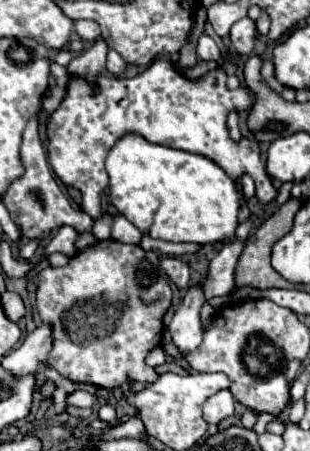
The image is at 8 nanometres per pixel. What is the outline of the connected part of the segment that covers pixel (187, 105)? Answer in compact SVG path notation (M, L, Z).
M156 59L146 71L132 79L120 77L98 77L100 93L92 91L92 85L72 77L68 93L60 107L50 115L48 123L48 161L54 173L64 185L82 191L82 209L92 217L100 219L100 193L108 185L108 175L104 161L114 141L122 133L142 133L152 143L160 143L172 149L190 151L212 159L222 167L232 181L240 181L248 173L256 183L256 197L262 205L276 199L278 189L266 173L266 165L260 159L260 147L256 141L244 137L244 141L234 141L228 133L228 113L230 111L250 111L256 95L248 87L228 89L226 71L212 69L200 79L192 81L180 75L170 61Z

